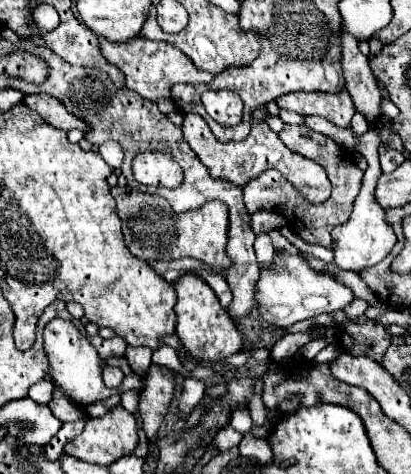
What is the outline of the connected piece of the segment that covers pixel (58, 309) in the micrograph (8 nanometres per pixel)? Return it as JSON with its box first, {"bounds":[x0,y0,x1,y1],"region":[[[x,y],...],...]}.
{"bounds":[38,301,80,329],"region":[[[54,301],[50,307],[48,307],[48,315],[42,315],[40,317],[40,323],[38,323],[38,327],[42,329],[42,325],[46,323],[46,321],[50,321],[50,319],[54,319],[54,317],[62,317],[62,319],[70,319],[70,321],[74,321],[76,325],[80,323],[80,321],[76,321],[68,311],[66,311],[66,305],[62,303],[62,301]]]}

